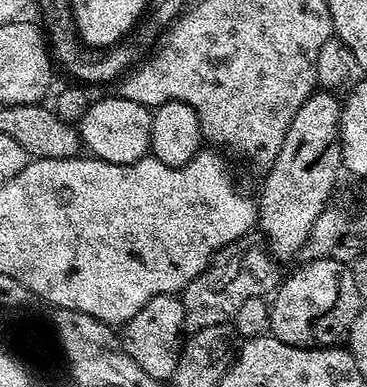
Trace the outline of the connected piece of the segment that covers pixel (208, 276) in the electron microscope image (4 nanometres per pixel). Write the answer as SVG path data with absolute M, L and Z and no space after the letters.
M247 241L231 242L213 254L212 262L182 292L184 330L193 332L210 325L231 323L242 304L250 297L271 295L278 285L274 259L263 245L247 246Z

